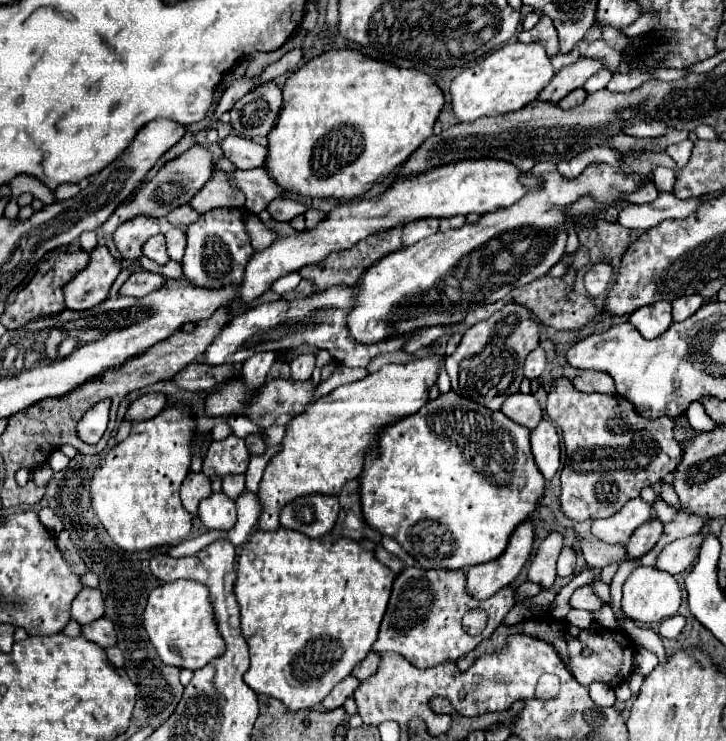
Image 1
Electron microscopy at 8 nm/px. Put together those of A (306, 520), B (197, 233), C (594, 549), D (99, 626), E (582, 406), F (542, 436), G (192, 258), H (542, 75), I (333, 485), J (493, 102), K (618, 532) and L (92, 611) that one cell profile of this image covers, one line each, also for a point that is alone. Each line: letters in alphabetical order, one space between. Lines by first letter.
A
B G
C
D
E
F
H J
I
K
L

